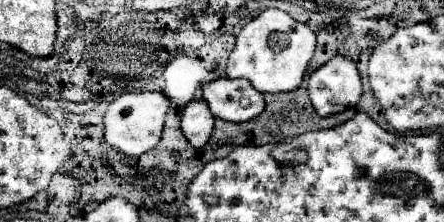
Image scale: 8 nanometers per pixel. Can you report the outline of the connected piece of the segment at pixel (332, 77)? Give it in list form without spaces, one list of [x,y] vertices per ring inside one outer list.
[[[343,55],[333,57],[309,77],[309,99],[321,117],[355,107],[361,97],[361,77],[355,63]]]

